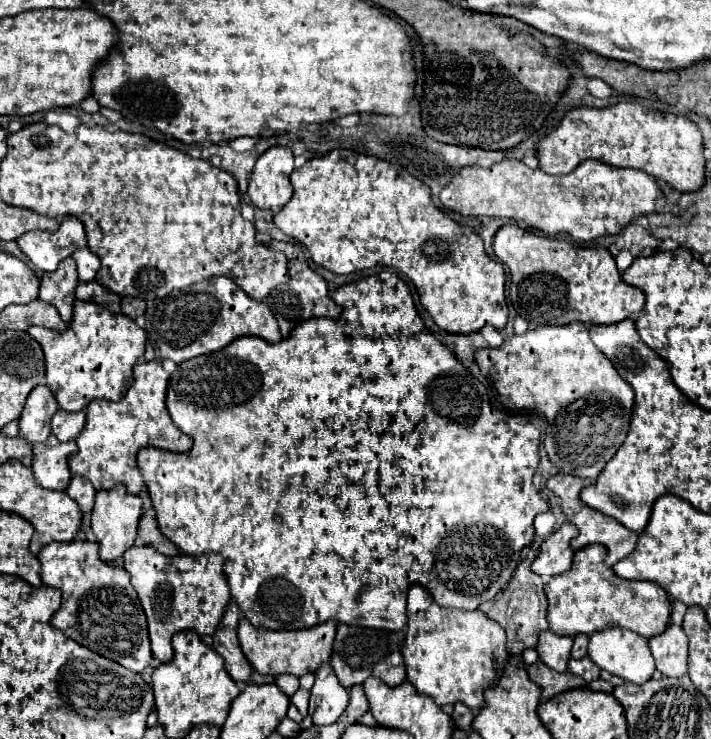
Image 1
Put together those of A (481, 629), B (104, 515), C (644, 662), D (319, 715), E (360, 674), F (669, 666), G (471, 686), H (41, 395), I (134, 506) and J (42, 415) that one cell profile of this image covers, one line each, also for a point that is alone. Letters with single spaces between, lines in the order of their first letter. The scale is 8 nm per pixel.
A G
B I
C
D
E
F
H J

